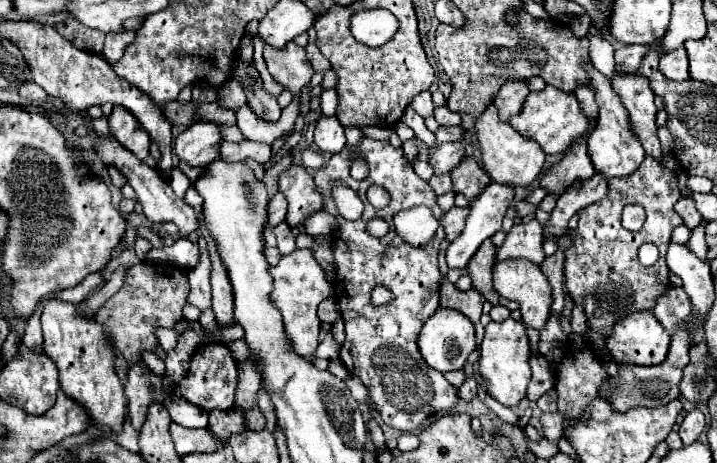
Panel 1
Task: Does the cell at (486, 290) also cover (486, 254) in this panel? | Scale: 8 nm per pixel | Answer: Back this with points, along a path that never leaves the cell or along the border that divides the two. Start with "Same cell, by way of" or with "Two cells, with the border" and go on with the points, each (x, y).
Same cell, by way of (485, 272)

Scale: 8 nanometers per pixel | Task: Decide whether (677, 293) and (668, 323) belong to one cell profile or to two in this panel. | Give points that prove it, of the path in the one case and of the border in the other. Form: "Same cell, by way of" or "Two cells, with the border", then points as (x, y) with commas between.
Same cell, by way of (663, 305)

